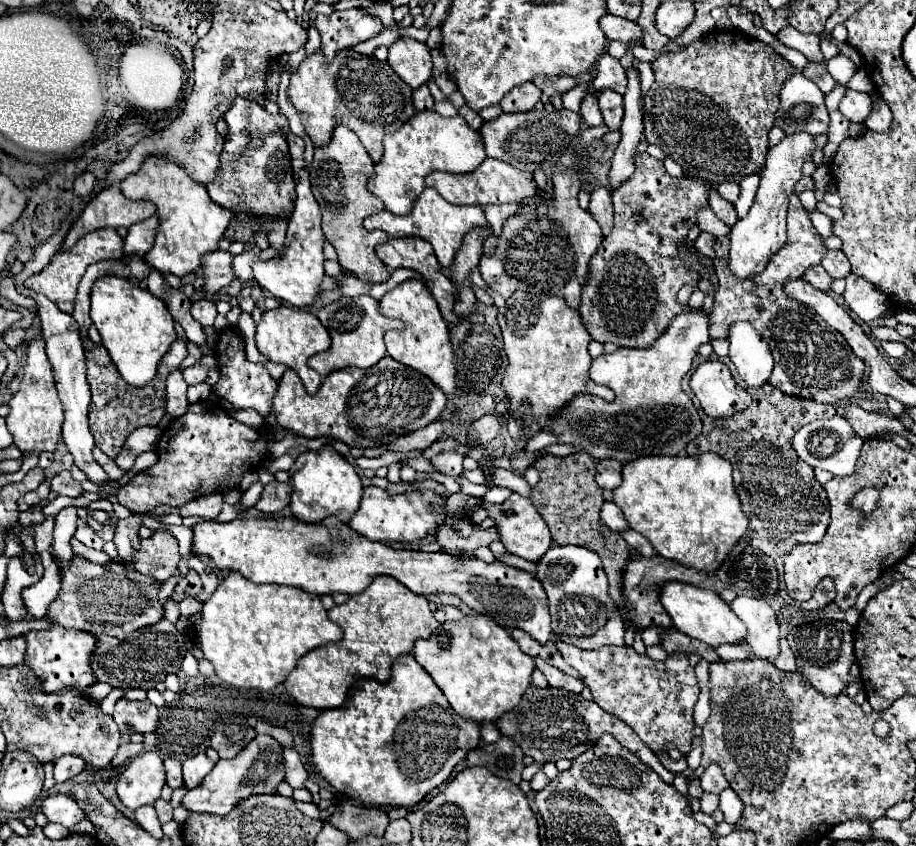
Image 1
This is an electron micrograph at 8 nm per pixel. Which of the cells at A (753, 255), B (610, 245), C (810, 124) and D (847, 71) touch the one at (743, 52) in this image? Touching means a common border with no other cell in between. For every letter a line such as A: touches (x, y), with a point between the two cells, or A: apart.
A: touches (765, 158)
B: touches (698, 177)
C: touches (779, 98)
D: apart

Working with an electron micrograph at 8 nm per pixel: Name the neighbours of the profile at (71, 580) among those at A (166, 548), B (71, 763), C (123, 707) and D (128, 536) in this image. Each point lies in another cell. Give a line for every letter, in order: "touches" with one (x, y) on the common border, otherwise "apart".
A: touches (145, 573)
B: apart
C: apart
D: touches (124, 563)

